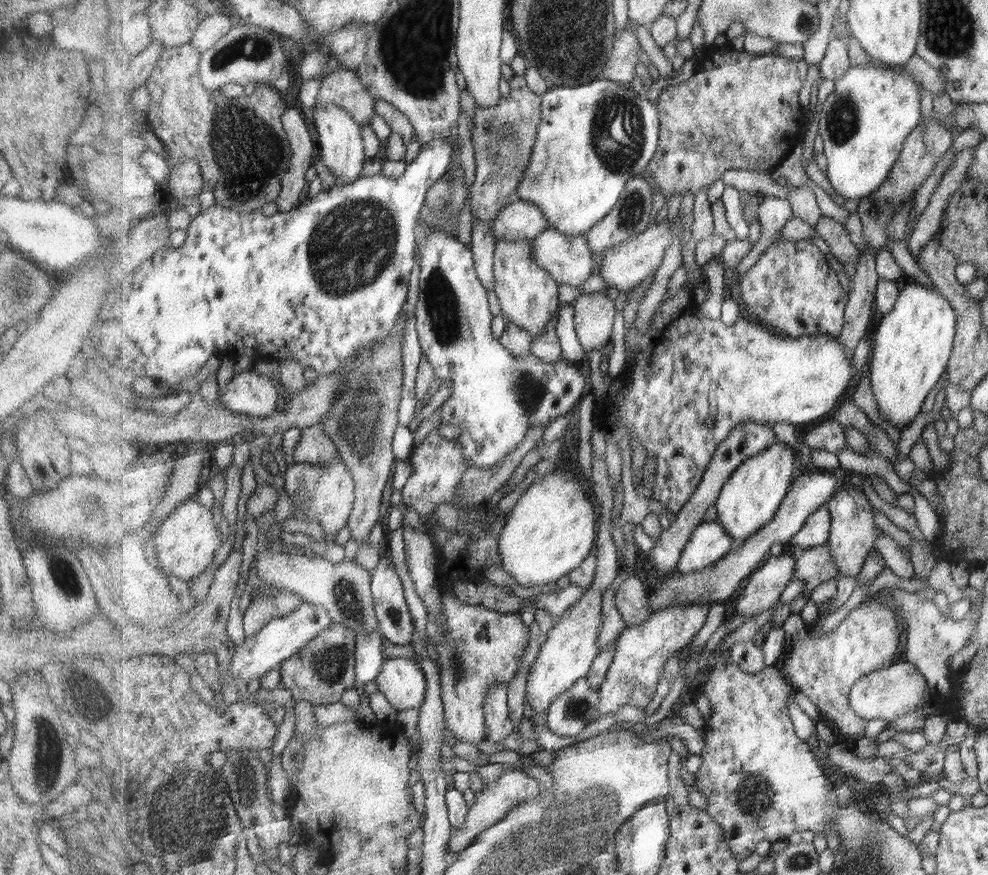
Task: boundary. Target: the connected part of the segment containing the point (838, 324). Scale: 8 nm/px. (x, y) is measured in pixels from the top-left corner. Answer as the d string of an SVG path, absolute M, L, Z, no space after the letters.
M783 229L773 234L773 239L775 244L769 246L759 261L739 280L736 294L745 315L781 336L798 339L828 335L838 338L846 323L850 293L839 284L839 276L829 266L827 255L811 239L785 239Z

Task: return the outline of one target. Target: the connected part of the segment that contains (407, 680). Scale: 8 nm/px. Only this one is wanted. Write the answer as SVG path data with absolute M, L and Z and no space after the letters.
M389 658L376 678L377 690L397 709L421 708L427 694L427 675L419 662L409 658Z

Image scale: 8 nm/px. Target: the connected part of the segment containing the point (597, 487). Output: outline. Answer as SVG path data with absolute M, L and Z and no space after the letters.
M592 453L592 489L593 495L599 504L599 532L595 541L593 552L597 558L595 568L595 580L589 587L589 591L579 599L579 602L569 611L565 612L556 626L550 630L547 640L542 644L538 657L532 664L527 681L526 701L535 713L547 713L547 708L555 702L555 698L562 692L567 692L582 678L590 674L597 655L601 652L599 648L599 633L604 624L604 610L602 606L603 594L613 584L620 573L619 552L613 542L611 533L611 520L613 520L613 484L607 476L607 464L605 458L601 459Z

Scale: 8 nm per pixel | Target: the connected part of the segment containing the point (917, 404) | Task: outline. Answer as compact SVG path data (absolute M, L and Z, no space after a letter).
M913 281L901 285L895 308L883 315L877 330L871 332L873 346L868 378L879 418L903 430L922 415L927 396L948 370L957 335L957 309L939 290Z

